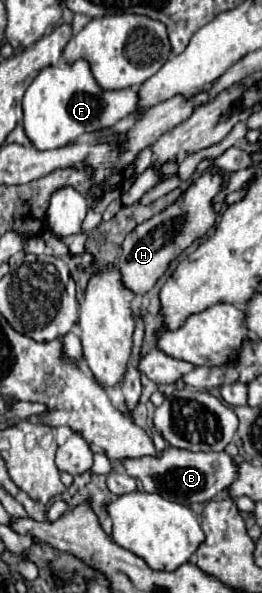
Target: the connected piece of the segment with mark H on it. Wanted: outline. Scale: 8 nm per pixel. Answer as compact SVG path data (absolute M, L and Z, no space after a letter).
M205 171L197 181L189 185L189 189L183 193L183 197L177 199L173 205L169 205L165 211L157 213L149 221L137 225L123 241L121 255L115 259L115 267L121 273L121 283L133 291L135 295L147 293L155 281L165 273L167 265L183 251L187 249L197 237L203 237L213 225L215 225L215 211L211 207L211 199L221 189L221 177L215 171Z

